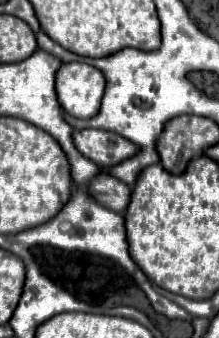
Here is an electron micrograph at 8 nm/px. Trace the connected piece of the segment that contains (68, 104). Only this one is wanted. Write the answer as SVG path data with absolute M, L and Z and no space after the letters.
M64 63L56 75L56 91L62 109L78 119L98 115L106 79L100 69L88 63Z

